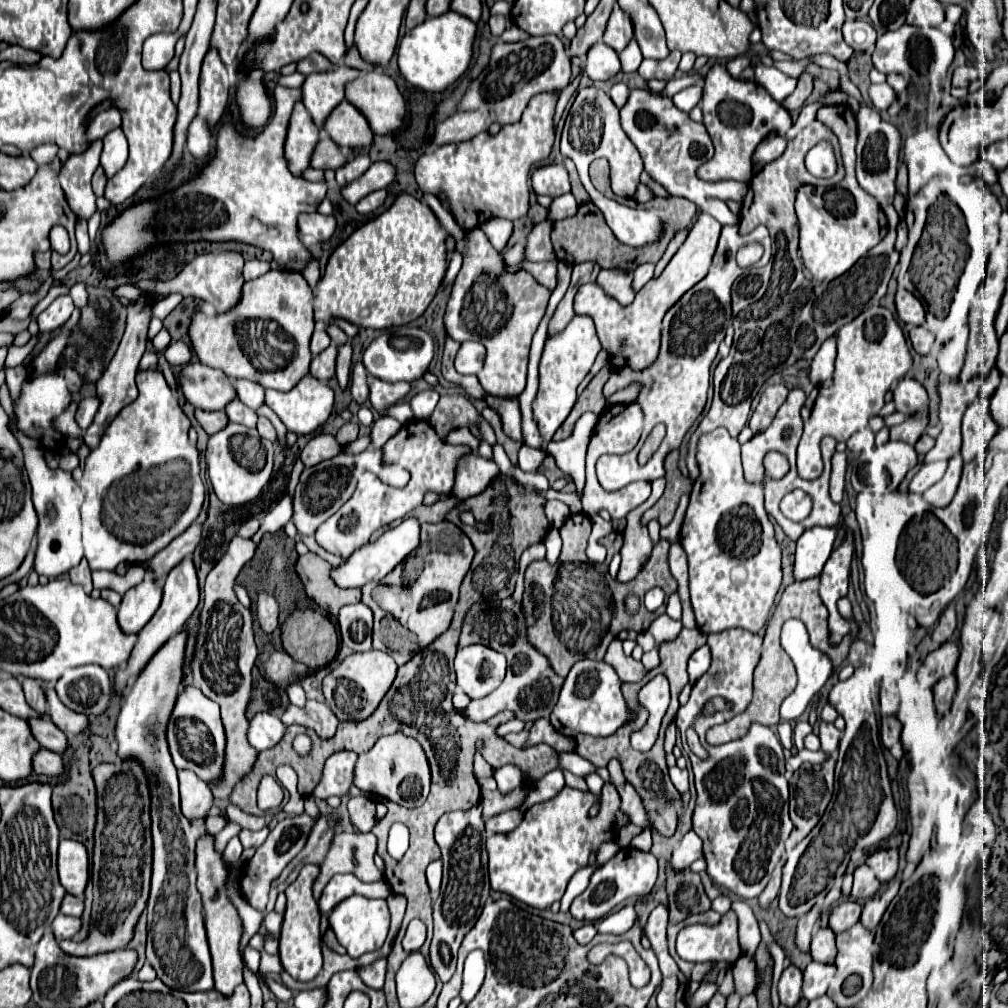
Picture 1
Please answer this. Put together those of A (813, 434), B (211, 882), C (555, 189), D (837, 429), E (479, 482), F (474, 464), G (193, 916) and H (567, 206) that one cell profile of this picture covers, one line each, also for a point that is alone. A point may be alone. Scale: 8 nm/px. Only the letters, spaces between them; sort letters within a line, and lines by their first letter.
A D
B
C
E F
G
H

